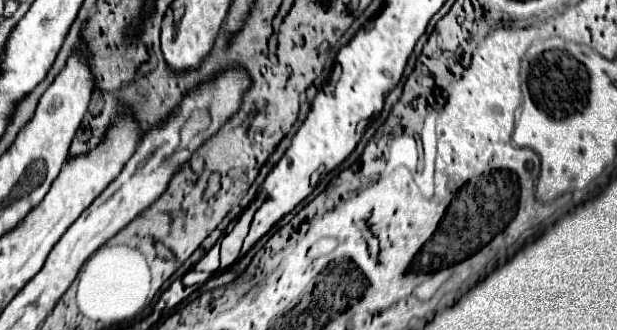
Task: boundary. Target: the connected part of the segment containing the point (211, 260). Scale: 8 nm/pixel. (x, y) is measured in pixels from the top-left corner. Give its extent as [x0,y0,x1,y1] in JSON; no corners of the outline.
[196,242,220,272]

